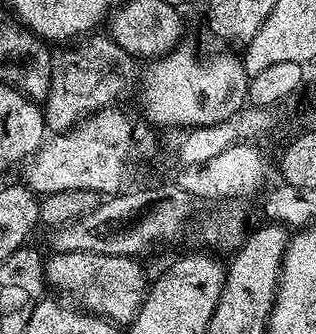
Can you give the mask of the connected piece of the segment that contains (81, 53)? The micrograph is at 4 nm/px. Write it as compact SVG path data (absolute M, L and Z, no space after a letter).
M98 36L83 37L77 44L71 45L69 48L59 49L62 51L59 54L57 51L50 59L52 82L48 88L48 96L44 103L47 131L54 134L69 132L83 118L89 118L97 110L105 110L113 107L117 103L114 102L117 98L125 96L126 89L130 86L130 81L133 78L135 81L136 70L134 74L134 66L136 66L136 59L128 52L124 52L124 48L120 48L120 44L116 44L109 36L102 36L102 38L94 37Z

